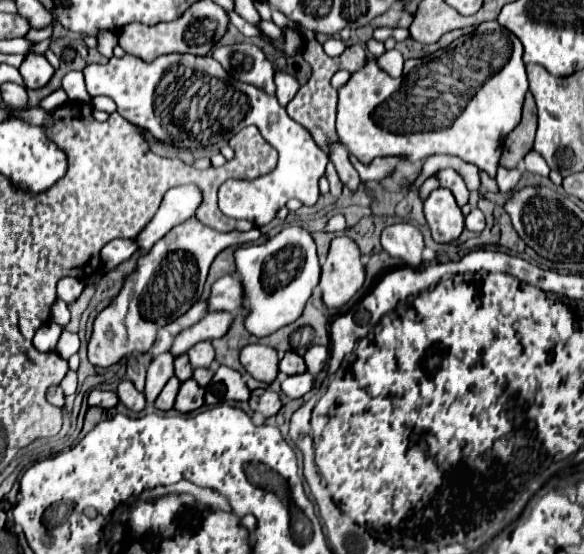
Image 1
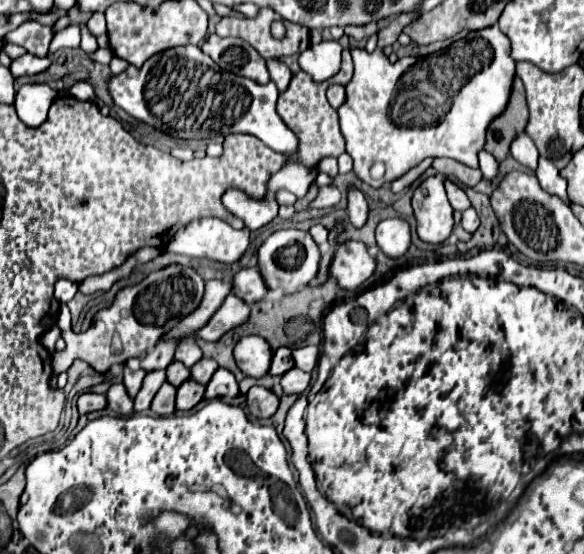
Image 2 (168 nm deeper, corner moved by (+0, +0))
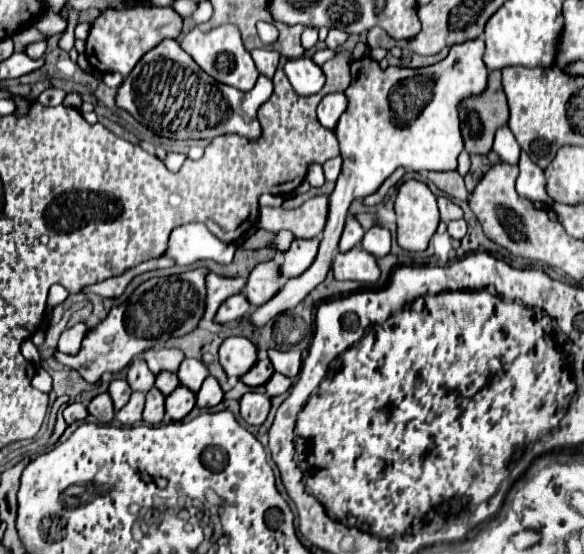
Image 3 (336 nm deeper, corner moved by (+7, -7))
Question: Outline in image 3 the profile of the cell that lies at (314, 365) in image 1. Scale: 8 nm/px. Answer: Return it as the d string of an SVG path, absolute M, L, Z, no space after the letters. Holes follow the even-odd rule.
M269 350L269 360L275 372L285 374L287 378L295 378L301 370L301 352L295 352L295 350L289 350L289 352Z

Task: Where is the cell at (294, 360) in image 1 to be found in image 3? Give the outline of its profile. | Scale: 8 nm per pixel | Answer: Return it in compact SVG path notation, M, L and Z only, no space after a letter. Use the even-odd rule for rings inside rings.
M269 358L265 360L259 360L251 370L249 374L245 374L241 380L247 384L247 386L263 386L265 382L269 382L269 378L273 376L273 364L269 362Z

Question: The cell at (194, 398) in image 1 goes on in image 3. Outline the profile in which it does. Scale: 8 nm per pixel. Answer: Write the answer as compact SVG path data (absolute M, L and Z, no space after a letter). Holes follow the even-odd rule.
M177 386L177 390L173 390L173 394L169 394L165 400L165 410L171 420L183 420L193 410L193 406L195 394L185 386Z

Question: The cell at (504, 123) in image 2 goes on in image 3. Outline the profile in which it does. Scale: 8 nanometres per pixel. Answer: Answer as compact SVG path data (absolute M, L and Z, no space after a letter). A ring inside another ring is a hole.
M501 70L489 72L487 90L461 106L461 132L469 154L485 156L493 148L493 134L509 124L509 106L501 90Z

